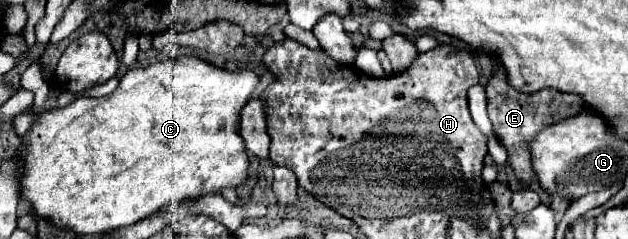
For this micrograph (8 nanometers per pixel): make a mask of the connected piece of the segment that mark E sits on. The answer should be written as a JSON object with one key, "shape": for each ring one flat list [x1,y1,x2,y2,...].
{"shape":[[493,62,493,76,487,84,487,110,489,110,489,118,493,124,493,132,499,138,499,142,503,142,507,156,509,156,507,160,511,168,515,170,517,178,531,180,535,178,535,174,531,168,531,158,529,158,529,148,527,148,529,138,533,138,533,134,541,132,545,126,561,118,569,118,577,114,579,110,583,110,583,102,579,96,563,94,563,92,549,90,549,88,539,90,537,94,519,94,517,90,513,90,513,86,509,86,503,68,497,62]]}

